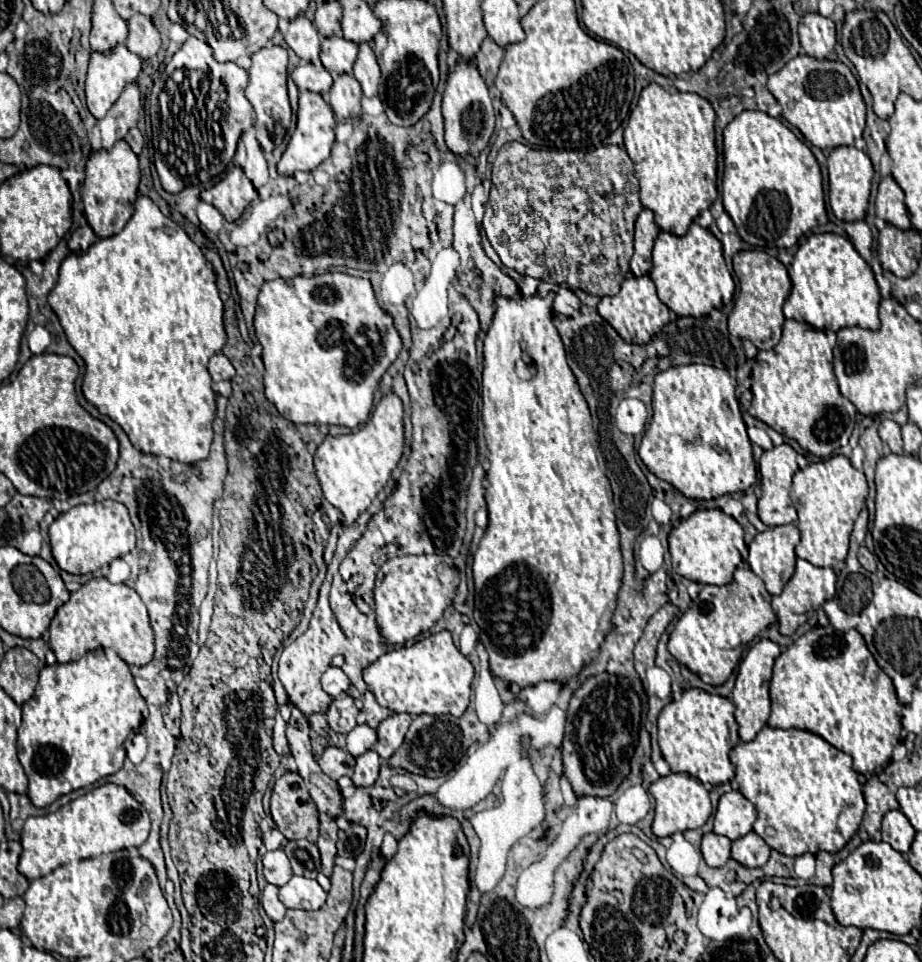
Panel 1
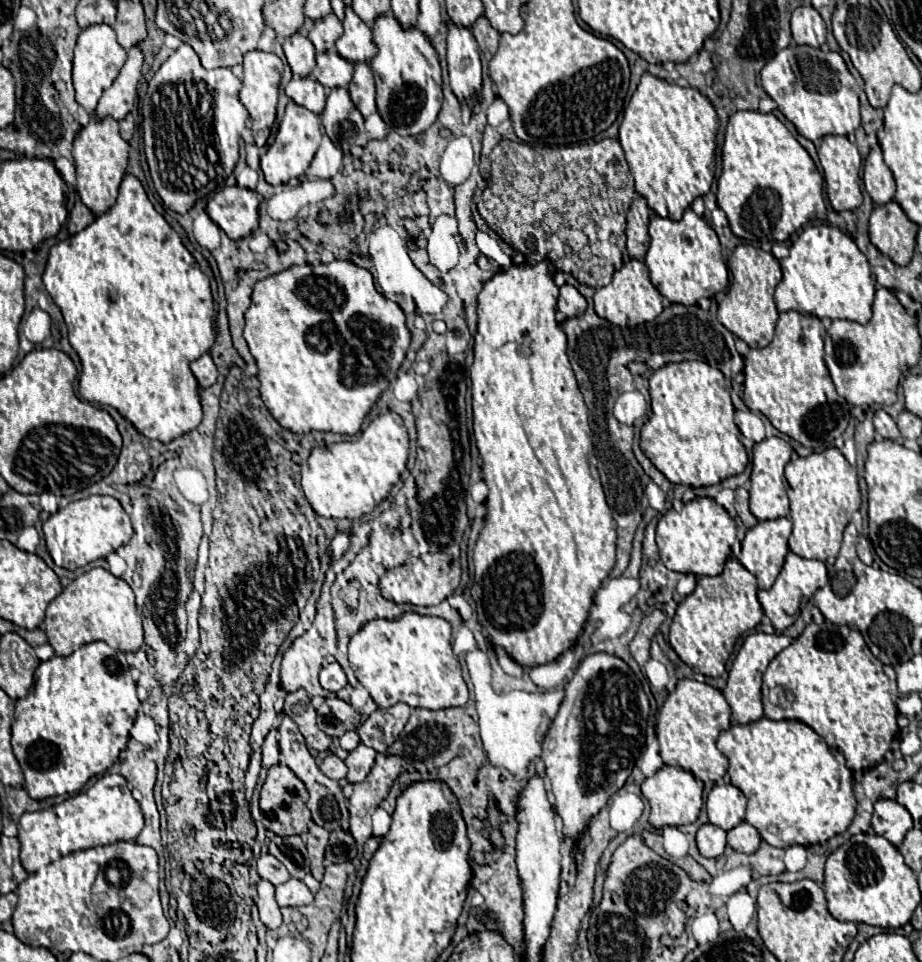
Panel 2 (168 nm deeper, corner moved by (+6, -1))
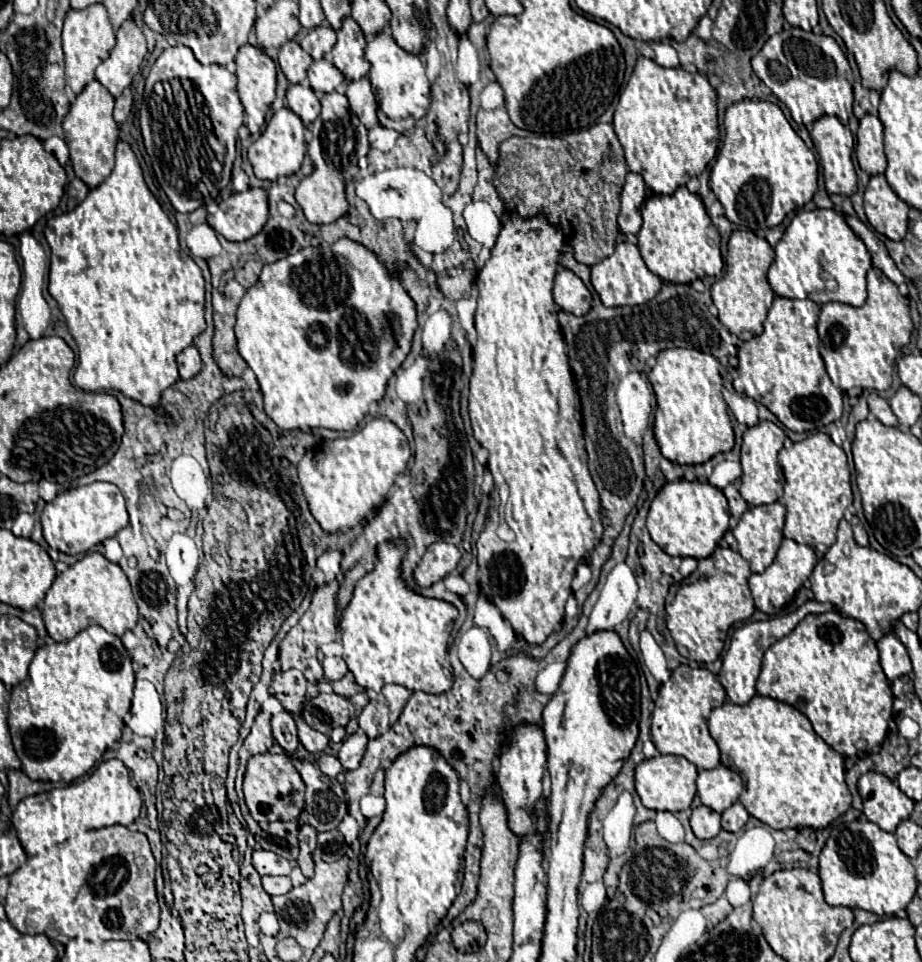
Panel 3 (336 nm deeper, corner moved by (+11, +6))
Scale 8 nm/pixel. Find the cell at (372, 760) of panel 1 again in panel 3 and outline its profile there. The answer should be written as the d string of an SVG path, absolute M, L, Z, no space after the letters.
M357 731L353 735L347 735L341 749L339 749L339 761L343 765L343 769L357 769L361 759L363 759L363 753L365 753L365 747L367 747L367 737L365 737L365 731Z

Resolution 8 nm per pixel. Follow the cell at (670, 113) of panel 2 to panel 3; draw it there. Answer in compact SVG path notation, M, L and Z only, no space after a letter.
M639 57L625 89L620 95L613 117L613 128L625 151L627 165L633 173L643 175L647 187L659 195L671 195L691 177L701 175L707 163L717 155L717 91L699 71L689 73L683 67L661 67L647 57Z

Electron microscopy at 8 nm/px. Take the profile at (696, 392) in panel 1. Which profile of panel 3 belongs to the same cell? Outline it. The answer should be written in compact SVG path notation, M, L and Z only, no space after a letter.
M663 349L657 355L653 369L647 373L655 397L655 439L661 453L681 465L699 465L721 451L731 451L735 443L727 403L721 395L723 367L711 353L697 349Z

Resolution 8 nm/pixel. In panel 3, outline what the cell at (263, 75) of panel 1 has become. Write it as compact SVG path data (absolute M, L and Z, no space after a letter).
M243 45L235 57L237 91L247 115L247 127L255 135L265 123L265 113L275 101L275 63L257 47Z

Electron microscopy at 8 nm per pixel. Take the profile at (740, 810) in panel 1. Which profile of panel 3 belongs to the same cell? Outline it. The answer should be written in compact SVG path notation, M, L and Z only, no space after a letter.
M725 765L699 771L697 795L703 805L711 807L717 813L723 813L727 807L737 803L741 789L743 789L743 781L739 773L731 771Z

